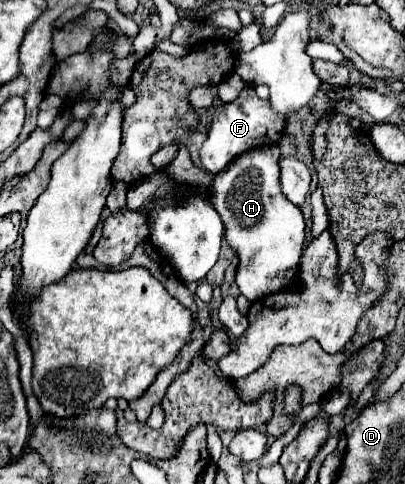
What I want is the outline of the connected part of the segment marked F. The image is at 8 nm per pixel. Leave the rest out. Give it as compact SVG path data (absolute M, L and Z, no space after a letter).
M247 86L235 102L221 104L217 108L217 112L213 114L211 130L201 148L203 168L211 174L219 174L221 170L225 170L231 164L231 160L235 160L235 156L251 150L253 146L275 144L283 136L283 130L285 130L283 118L279 118L279 114L275 114L271 110L267 100L261 100L255 94L253 86Z

